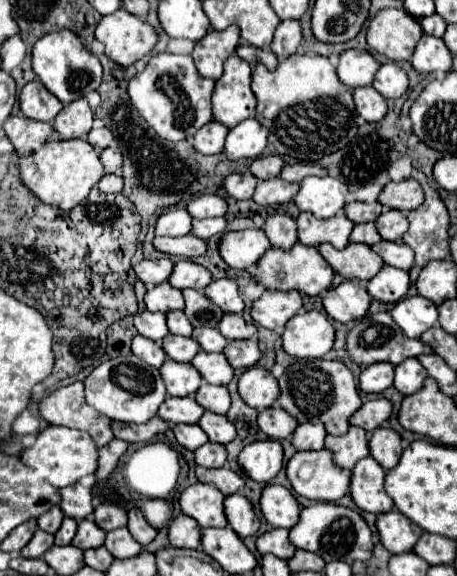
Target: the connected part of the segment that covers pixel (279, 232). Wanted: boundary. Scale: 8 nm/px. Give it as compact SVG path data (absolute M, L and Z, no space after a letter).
M288 214L270 216L264 224L264 234L268 236L274 248L282 248L282 250L290 250L298 242L296 222Z

